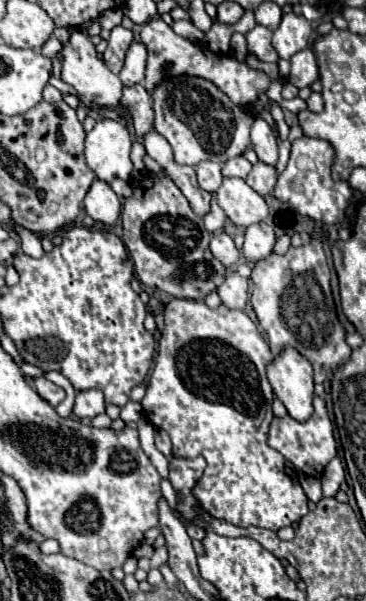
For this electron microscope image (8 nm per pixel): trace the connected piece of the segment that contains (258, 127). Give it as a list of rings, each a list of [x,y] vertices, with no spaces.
[[[261,116],[255,118],[255,122],[251,126],[251,142],[263,164],[269,164],[269,166],[277,164],[277,140],[273,138],[271,128],[267,126],[267,122]]]

